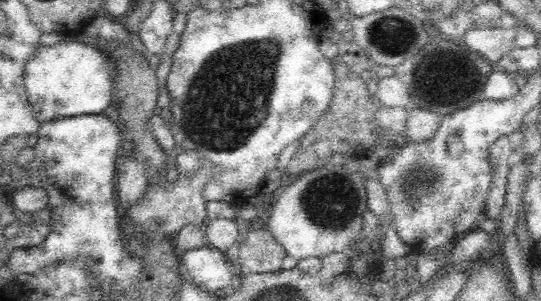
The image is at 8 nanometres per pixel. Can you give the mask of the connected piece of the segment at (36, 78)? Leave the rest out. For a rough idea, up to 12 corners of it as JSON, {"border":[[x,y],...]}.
{"border":[[89,37],[37,46],[25,62],[39,124],[107,111],[105,50]]}

